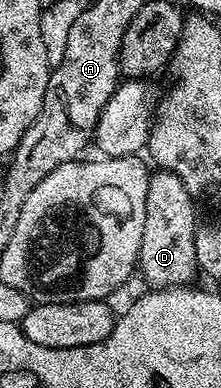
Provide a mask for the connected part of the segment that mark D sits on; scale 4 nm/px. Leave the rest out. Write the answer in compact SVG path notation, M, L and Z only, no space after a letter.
M168 169L153 172L148 179L148 198L146 199L146 227L142 227L142 243L138 262L139 276L144 276L152 287L184 287L192 276L198 273L195 259L195 233L198 226L194 199L186 191L182 179Z

